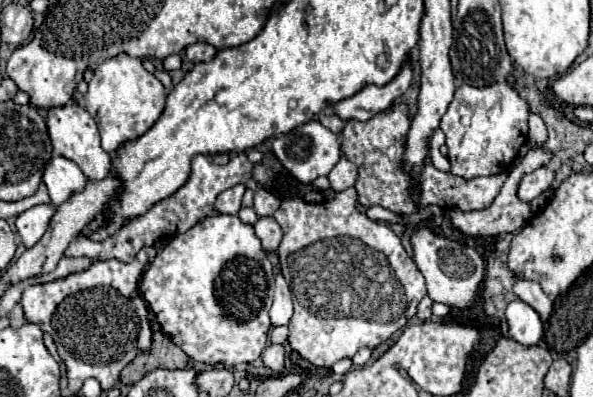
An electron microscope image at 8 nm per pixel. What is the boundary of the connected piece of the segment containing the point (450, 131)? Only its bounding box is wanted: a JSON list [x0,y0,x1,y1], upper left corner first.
[440,83,528,179]

